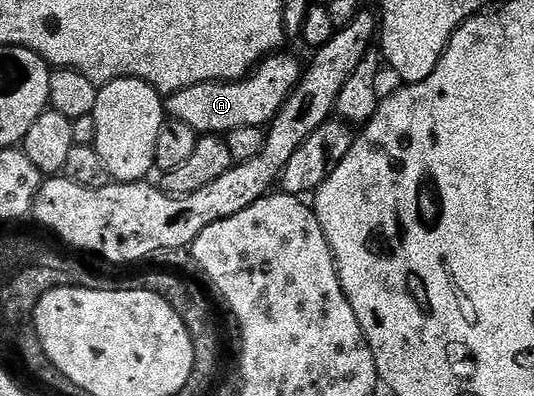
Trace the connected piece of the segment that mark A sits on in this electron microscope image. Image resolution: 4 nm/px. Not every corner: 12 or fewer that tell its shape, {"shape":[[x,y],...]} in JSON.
{"shape":[[288,51],[237,81],[170,94],[167,117],[200,135],[267,127],[304,66]]}

